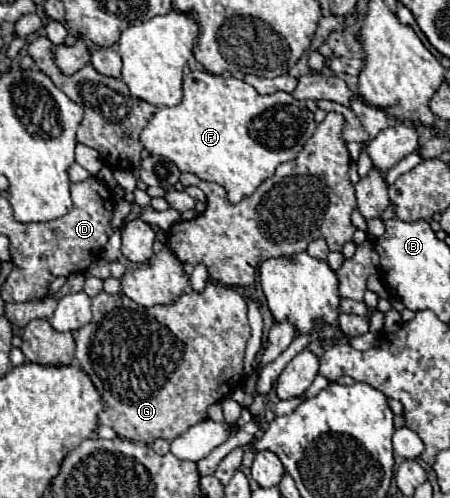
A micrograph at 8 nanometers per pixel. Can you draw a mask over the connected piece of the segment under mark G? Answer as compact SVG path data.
M211 279L207 281L207 285L205 285L205 289L201 293L189 289L189 291L183 291L175 301L171 301L167 305L155 305L155 307L137 305L125 293L109 295L109 293L101 291L97 297L93 297L93 319L87 325L79 327L73 333L73 337L75 337L75 343L77 343L77 353L75 353L77 363L83 367L83 371L87 371L87 375L91 375L95 387L99 387L99 391L103 395L103 401L107 405L107 409L99 415L101 425L109 425L123 439L141 441L145 445L153 445L157 439L165 439L165 441L171 443L173 439L181 437L193 425L197 425L197 423L201 423L201 421L207 419L207 409L213 403L225 401L235 389L243 387L243 383L247 379L245 369L243 369L243 361L245 361L245 347L247 347L249 337L251 337L251 327L249 327L249 321L247 321L247 303L245 303L245 297L235 287L227 287L227 285L215 283Z

